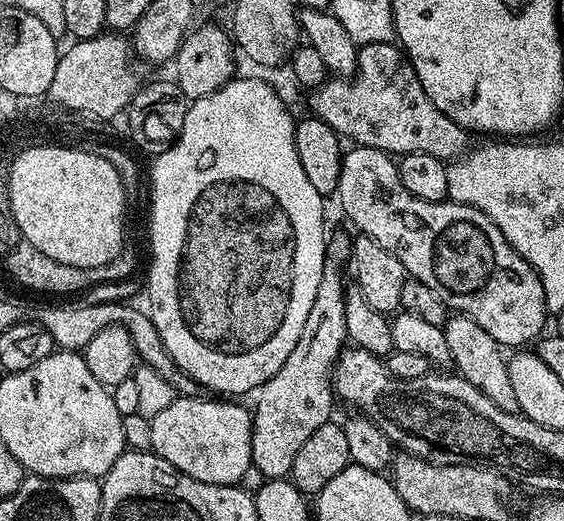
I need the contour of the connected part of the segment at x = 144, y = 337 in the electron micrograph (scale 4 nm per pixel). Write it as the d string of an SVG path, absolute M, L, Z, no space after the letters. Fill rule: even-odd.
M58 302L55 308L38 308L32 313L33 319L46 327L52 334L55 345L62 350L82 350L105 327L118 324L131 335L137 352L137 359L145 367L156 370L174 387L175 393L182 396L199 395L200 385L191 376L186 376L174 365L174 359L164 350L164 342L151 322L149 315L138 308L129 308L126 304L74 304L78 302Z

